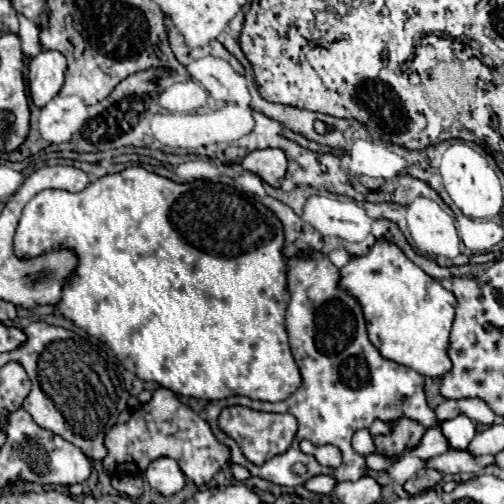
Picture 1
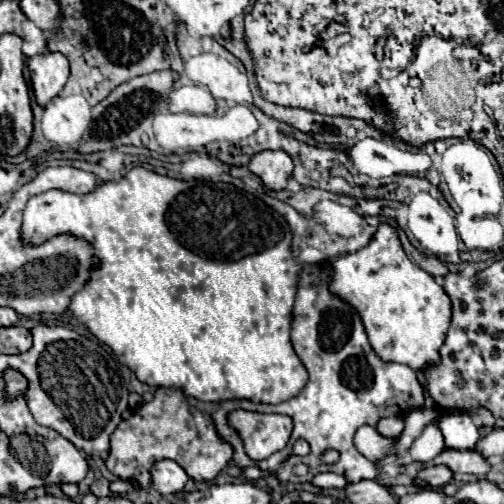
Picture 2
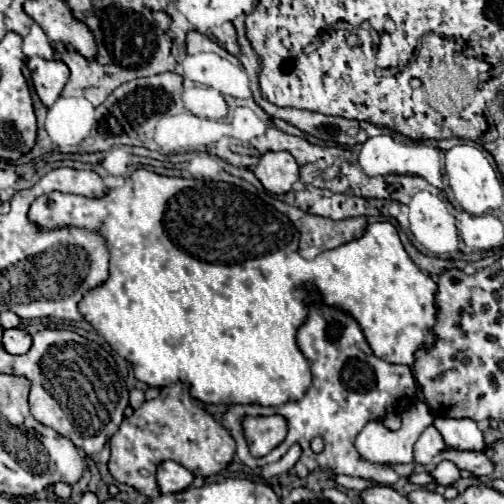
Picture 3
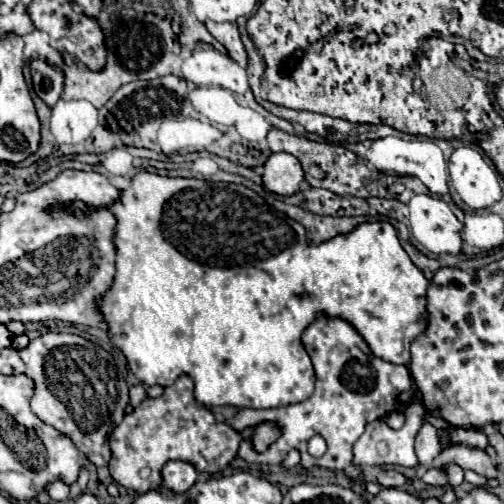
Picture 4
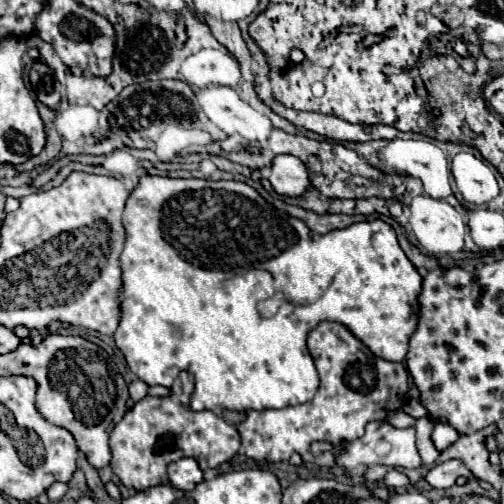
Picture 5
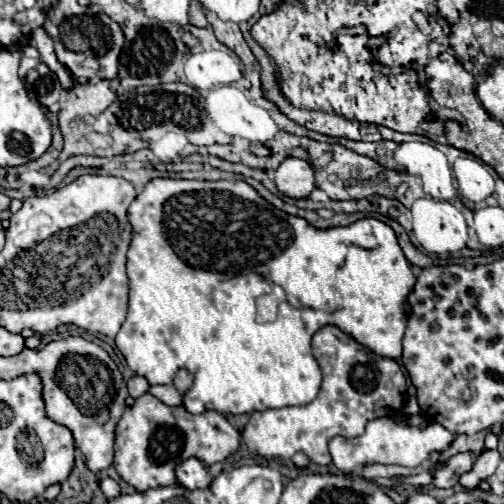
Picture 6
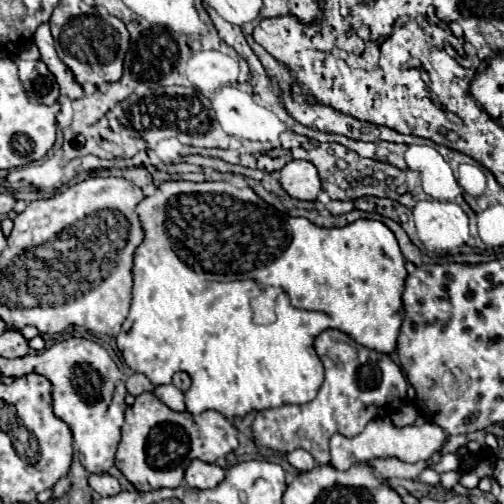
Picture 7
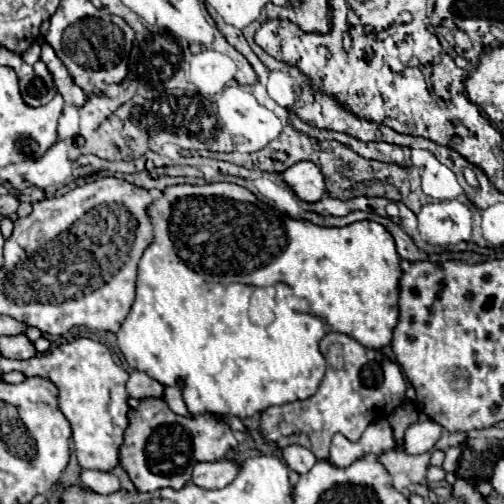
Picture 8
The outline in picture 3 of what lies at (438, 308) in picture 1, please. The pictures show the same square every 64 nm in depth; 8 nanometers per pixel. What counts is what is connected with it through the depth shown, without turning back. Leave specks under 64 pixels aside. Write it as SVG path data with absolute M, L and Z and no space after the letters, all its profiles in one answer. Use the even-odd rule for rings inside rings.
M144 168L134 170L130 174L130 178L126 178L124 186L110 188L102 198L86 198L86 196L62 194L62 192L44 194L44 196L40 196L32 202L32 206L28 210L28 220L32 220L32 224L36 224L42 230L76 226L76 228L84 228L84 230L90 230L90 232L98 232L104 238L104 244L110 252L110 268L108 268L110 276L108 276L108 280L104 280L104 284L100 284L94 290L88 290L84 294L84 298L78 302L78 310L84 316L84 320L112 346L112 350L116 350L124 360L128 360L132 364L136 378L140 382L146 382L152 388L162 388L162 386L168 386L172 382L184 382L184 384L190 386L190 396L198 398L200 402L206 402L206 404L280 406L280 404L286 404L286 402L292 402L292 400L300 400L306 394L306 390L310 388L310 382L312 382L308 360L304 358L304 354L296 346L296 330L300 328L300 324L306 320L306 314L308 314L308 308L304 306L302 298L304 298L306 288L310 288L310 286L316 286L322 292L326 304L340 306L342 310L350 312L358 320L358 324L362 326L364 336L366 336L370 348L374 350L374 354L378 358L386 360L386 362L414 366L414 358L416 358L414 354L418 350L428 350L436 342L436 336L434 336L434 326L436 326L436 300L434 300L436 282L428 274L424 274L410 260L410 256L406 254L406 250L404 250L404 246L398 238L398 230L390 222L368 224L366 234L362 238L358 238L354 242L348 242L348 244L342 244L334 250L322 252L314 260L304 260L298 254L300 234L294 228L294 224L284 214L280 214L278 210L264 204L252 192L246 192L246 190L242 190L238 186L232 186L232 184L226 184L226 182L214 182L208 188L208 184L204 180L168 178L168 176L160 176L156 172L148 172Z

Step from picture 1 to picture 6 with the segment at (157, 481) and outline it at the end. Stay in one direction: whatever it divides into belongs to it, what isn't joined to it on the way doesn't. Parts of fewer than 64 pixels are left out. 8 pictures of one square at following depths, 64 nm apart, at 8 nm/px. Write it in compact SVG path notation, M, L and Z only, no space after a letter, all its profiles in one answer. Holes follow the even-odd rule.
M188 458L176 466L176 480L180 486L188 490L196 490L196 488L206 488L212 478L208 474L208 468L202 466L200 460Z

